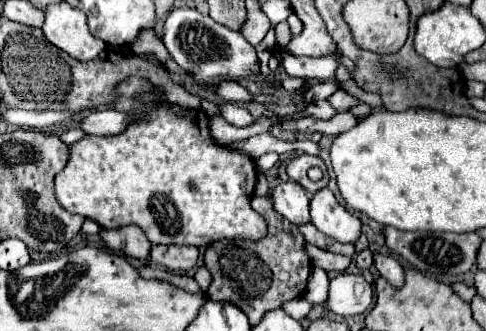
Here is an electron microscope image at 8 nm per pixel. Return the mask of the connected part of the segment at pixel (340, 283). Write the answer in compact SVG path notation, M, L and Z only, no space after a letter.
M341 273L331 279L329 285L329 301L325 309L333 311L335 315L359 315L369 309L373 303L373 289L371 283L363 279L363 275Z

